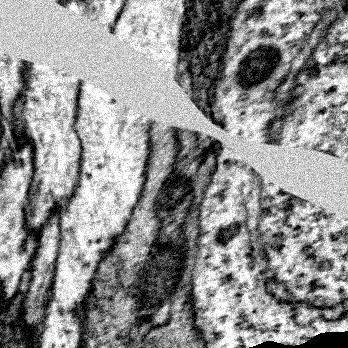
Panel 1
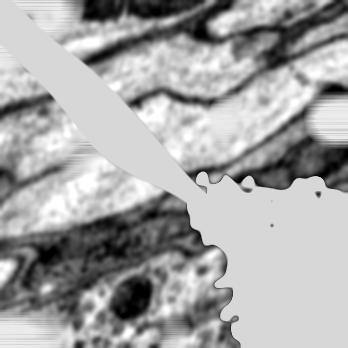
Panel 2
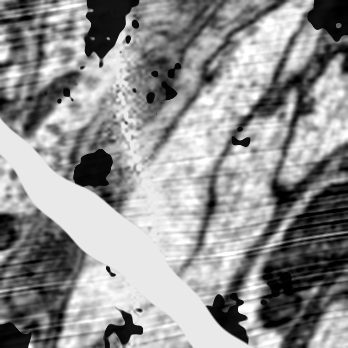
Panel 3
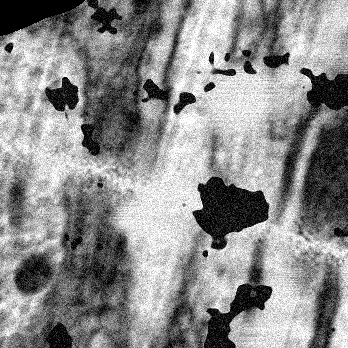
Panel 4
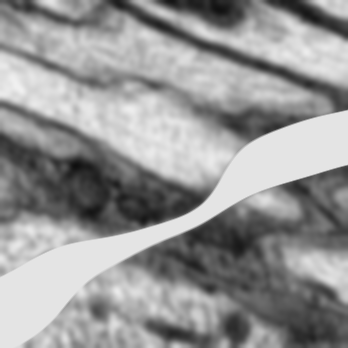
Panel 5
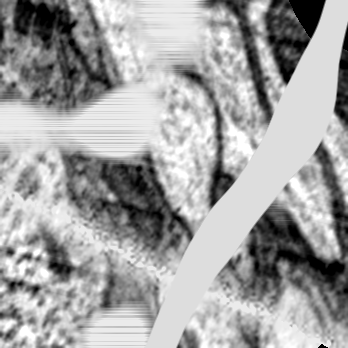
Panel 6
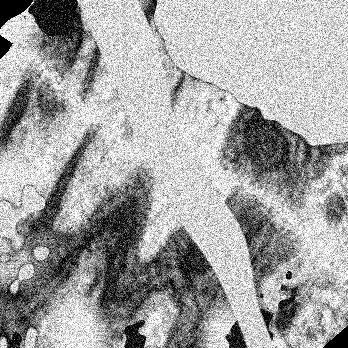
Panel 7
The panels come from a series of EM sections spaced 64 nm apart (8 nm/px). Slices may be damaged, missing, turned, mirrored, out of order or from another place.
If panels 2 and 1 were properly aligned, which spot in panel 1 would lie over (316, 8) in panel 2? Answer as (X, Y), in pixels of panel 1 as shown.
(15, 289)

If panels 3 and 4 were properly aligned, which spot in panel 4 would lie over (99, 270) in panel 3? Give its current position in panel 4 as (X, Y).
(141, 272)

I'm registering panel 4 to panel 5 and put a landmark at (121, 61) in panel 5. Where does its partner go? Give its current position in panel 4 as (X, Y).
(244, 145)

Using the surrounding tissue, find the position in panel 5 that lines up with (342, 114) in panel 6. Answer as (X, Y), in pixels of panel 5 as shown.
(194, 3)

